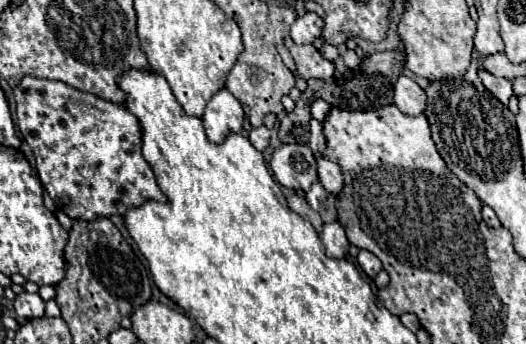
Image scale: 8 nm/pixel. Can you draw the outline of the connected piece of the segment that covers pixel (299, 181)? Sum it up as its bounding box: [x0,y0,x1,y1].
[270,144,318,192]

